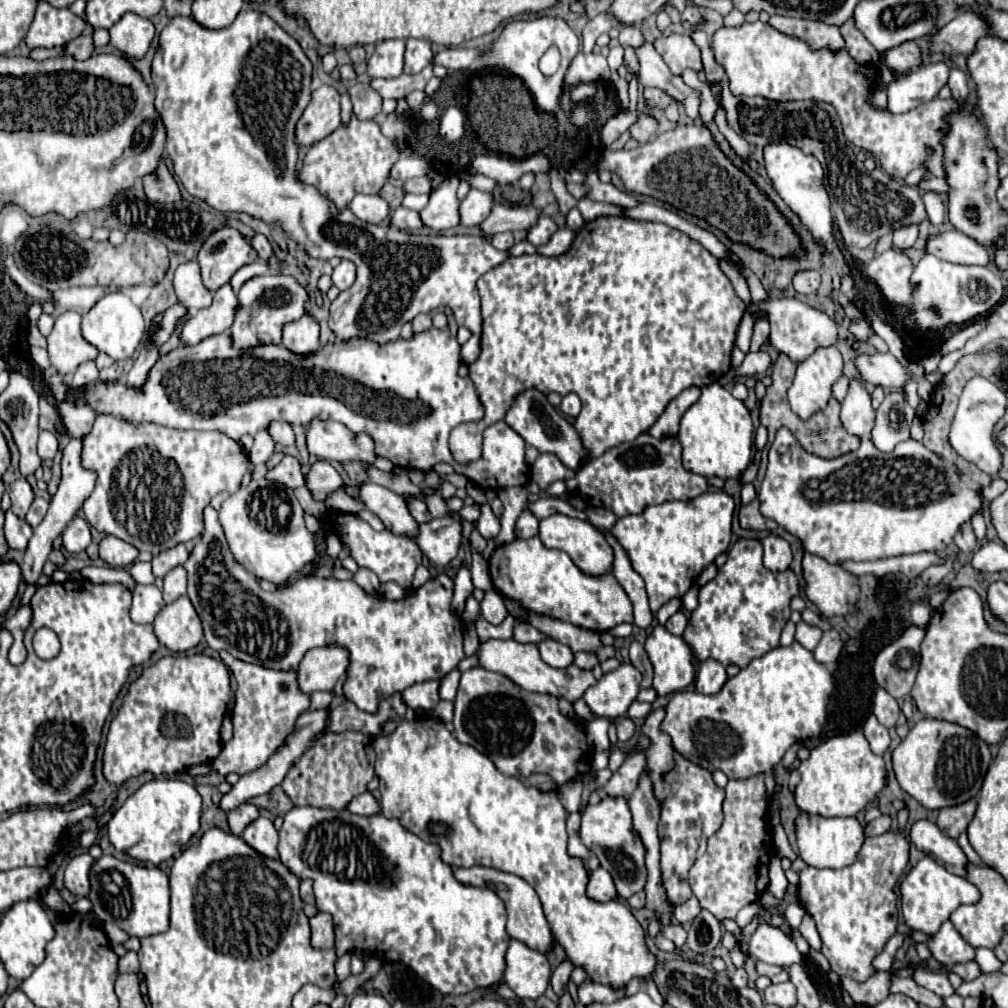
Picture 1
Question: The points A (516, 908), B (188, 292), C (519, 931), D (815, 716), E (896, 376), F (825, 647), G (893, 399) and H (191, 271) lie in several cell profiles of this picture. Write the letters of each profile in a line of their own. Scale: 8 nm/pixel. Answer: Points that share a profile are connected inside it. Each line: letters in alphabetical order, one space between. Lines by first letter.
A C
B H
D
E
F
G

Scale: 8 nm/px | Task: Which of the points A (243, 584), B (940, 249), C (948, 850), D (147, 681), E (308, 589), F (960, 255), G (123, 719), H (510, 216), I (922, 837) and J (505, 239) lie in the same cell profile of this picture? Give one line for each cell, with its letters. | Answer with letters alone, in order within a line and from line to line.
A E
B F
C I
D G
H
J

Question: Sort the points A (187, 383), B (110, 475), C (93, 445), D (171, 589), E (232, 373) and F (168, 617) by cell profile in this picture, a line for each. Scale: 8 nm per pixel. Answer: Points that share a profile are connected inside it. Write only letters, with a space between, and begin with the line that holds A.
A E
B C
D
F

